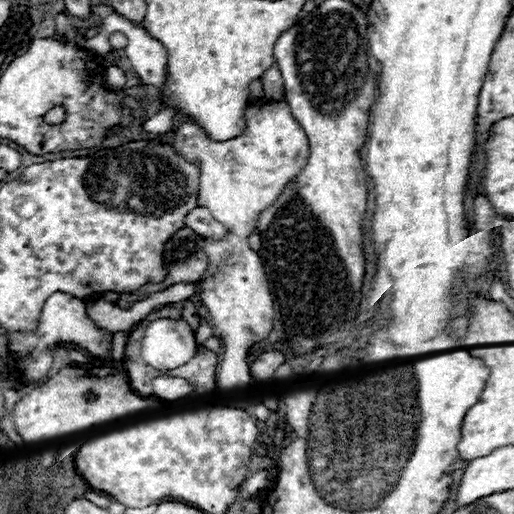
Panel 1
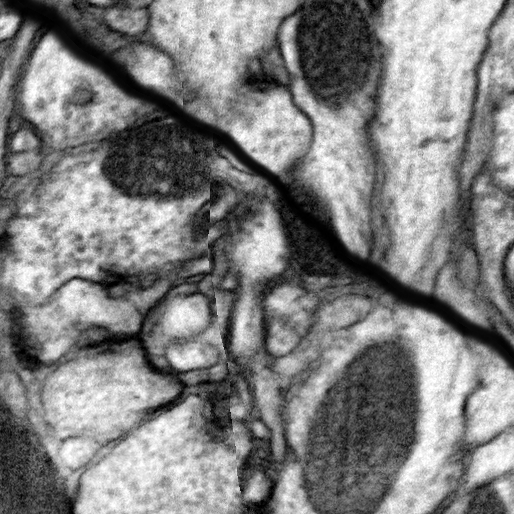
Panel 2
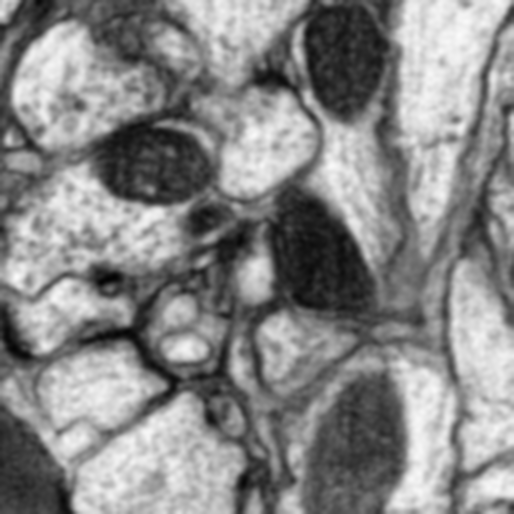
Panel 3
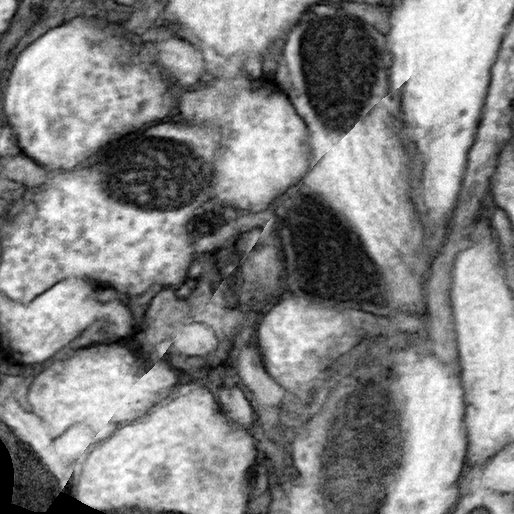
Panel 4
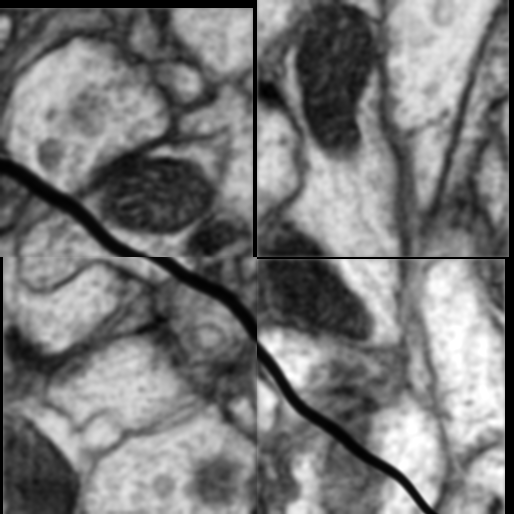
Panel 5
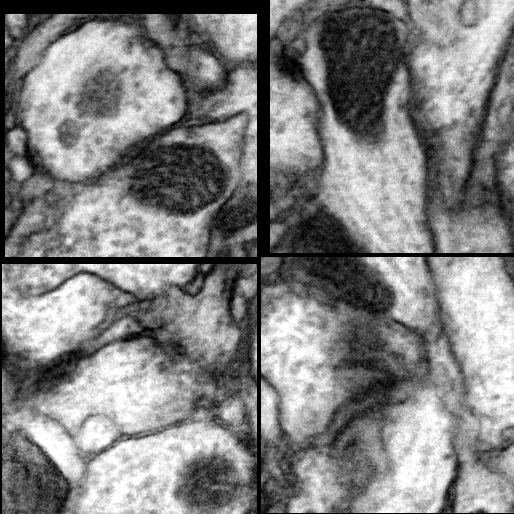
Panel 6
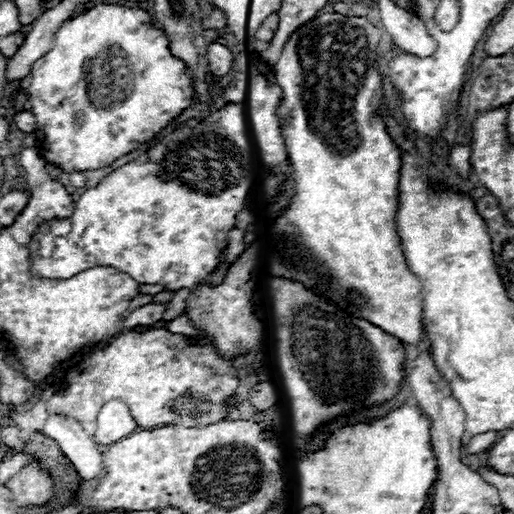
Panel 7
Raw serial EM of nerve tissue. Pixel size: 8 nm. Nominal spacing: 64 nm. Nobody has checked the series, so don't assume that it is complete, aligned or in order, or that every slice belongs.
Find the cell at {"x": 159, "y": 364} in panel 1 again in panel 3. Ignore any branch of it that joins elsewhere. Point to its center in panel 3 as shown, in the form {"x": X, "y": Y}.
{"x": 184, "y": 310}

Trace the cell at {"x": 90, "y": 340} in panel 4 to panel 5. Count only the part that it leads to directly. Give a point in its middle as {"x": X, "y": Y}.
{"x": 134, "y": 288}

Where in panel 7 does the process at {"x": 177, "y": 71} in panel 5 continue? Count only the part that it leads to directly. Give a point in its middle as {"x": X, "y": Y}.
{"x": 221, "y": 57}

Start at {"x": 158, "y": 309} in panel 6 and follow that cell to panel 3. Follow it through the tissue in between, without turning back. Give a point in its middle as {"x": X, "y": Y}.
{"x": 147, "y": 288}

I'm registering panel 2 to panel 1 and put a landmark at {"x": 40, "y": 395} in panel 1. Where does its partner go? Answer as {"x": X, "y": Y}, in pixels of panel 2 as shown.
{"x": 56, "y": 372}

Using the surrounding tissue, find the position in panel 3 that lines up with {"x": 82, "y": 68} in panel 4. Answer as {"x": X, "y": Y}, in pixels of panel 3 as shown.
{"x": 88, "y": 60}

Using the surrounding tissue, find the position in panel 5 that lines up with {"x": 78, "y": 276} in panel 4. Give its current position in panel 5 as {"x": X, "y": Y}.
{"x": 101, "y": 263}

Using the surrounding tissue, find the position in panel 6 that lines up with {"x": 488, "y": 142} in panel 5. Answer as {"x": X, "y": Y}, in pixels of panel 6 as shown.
{"x": 513, "y": 143}

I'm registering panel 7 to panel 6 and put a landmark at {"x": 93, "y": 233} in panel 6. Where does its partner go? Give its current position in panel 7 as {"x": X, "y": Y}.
{"x": 106, "y": 219}

